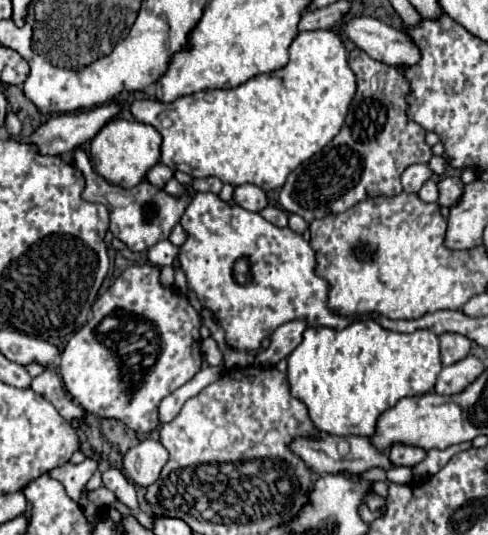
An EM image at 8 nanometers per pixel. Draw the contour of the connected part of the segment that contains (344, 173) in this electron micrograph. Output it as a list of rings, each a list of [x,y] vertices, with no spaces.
[[[359,48],[349,52],[349,66],[357,76],[357,94],[341,132],[319,154],[295,168],[279,194],[283,210],[299,214],[307,222],[349,210],[367,198],[401,194],[403,170],[411,164],[427,164],[433,156],[431,146],[425,142],[427,130],[407,114],[407,78],[397,68],[369,58]]]

